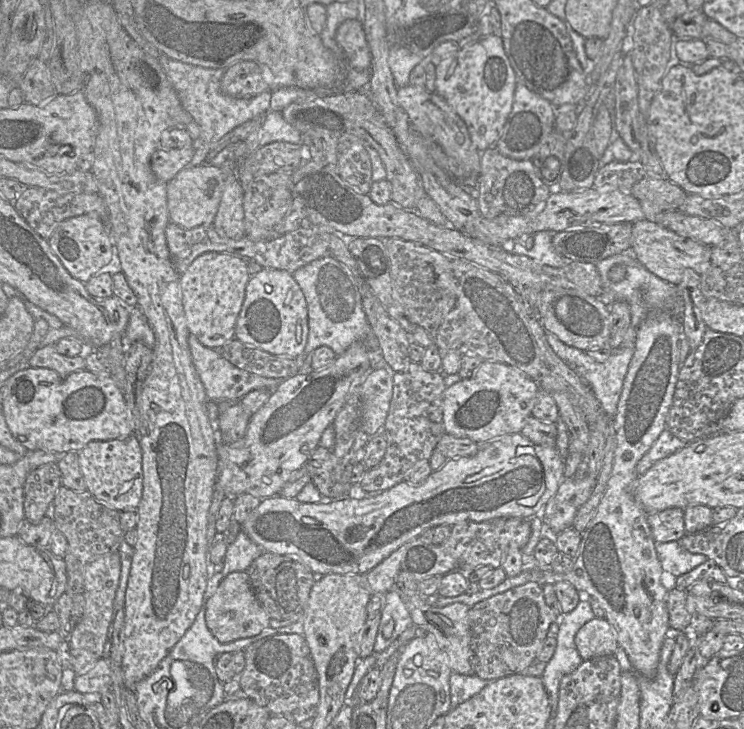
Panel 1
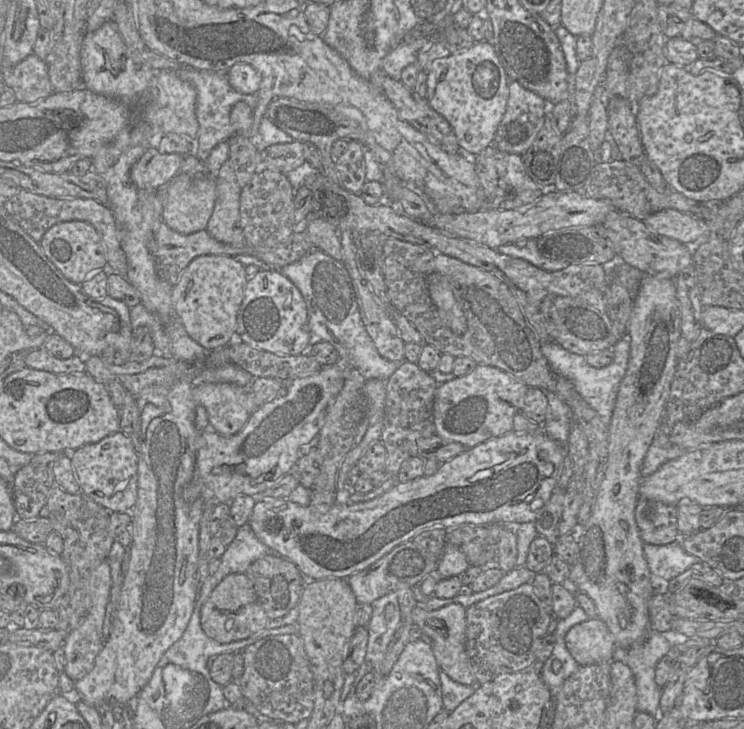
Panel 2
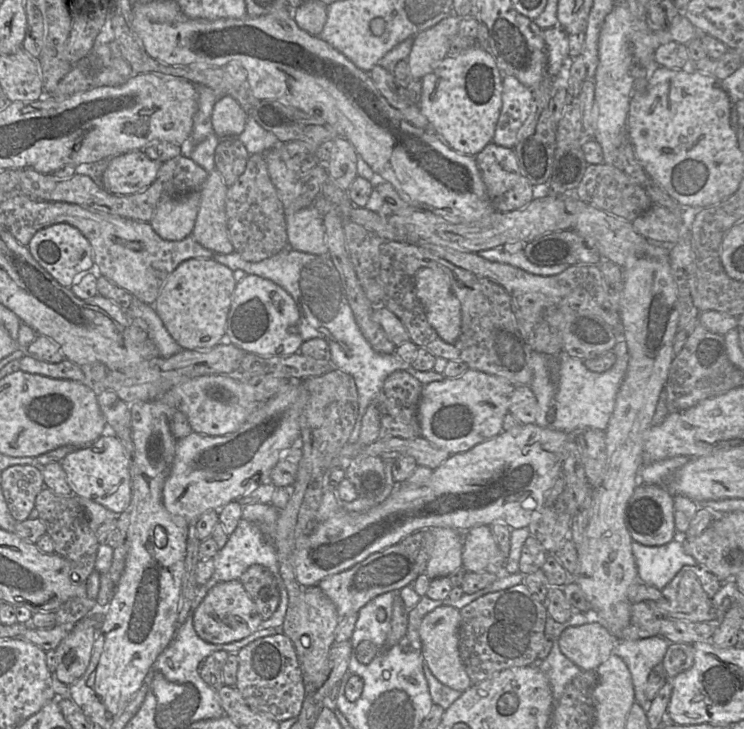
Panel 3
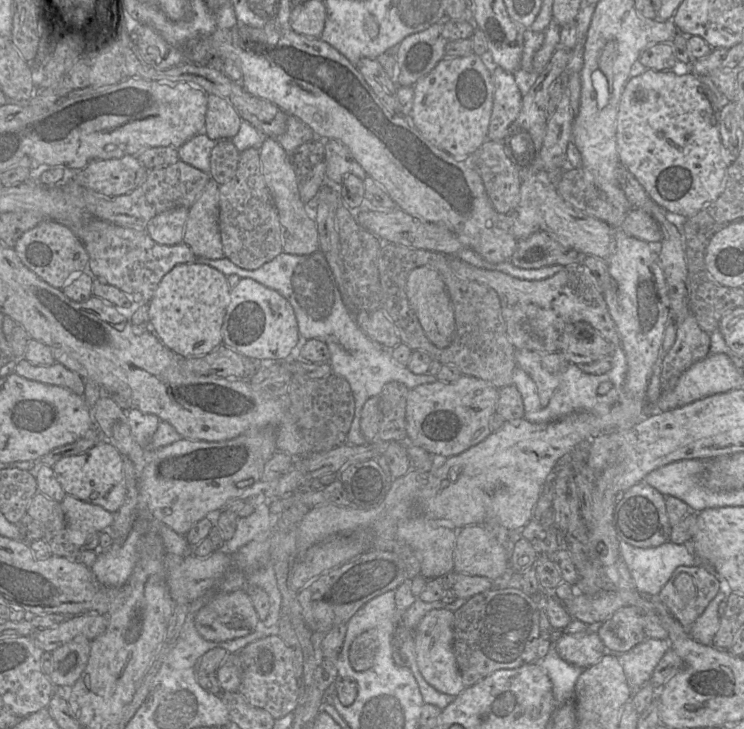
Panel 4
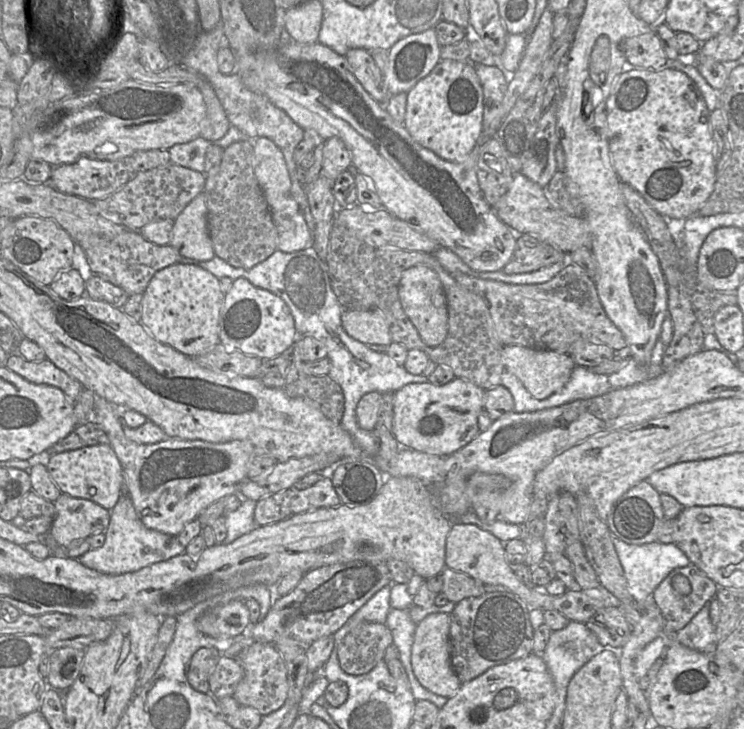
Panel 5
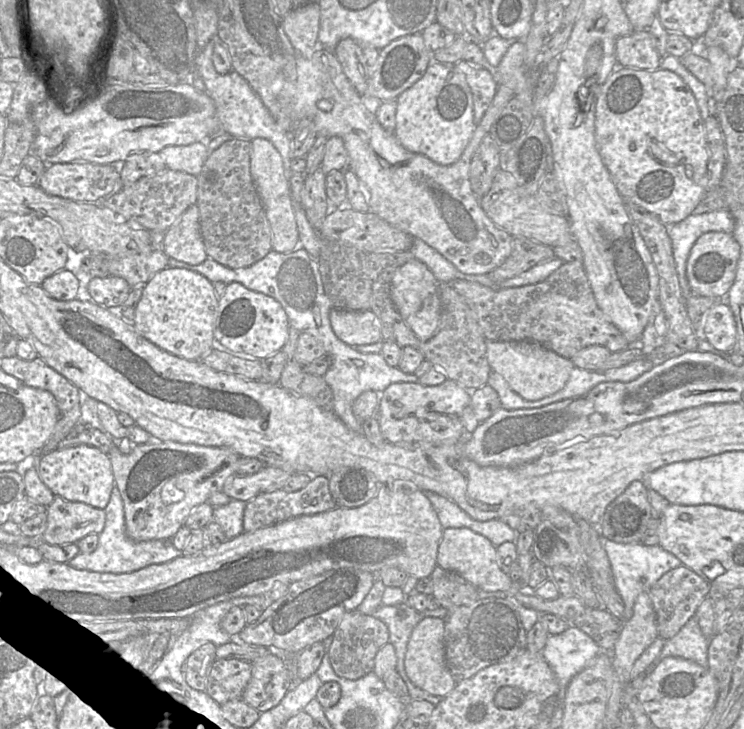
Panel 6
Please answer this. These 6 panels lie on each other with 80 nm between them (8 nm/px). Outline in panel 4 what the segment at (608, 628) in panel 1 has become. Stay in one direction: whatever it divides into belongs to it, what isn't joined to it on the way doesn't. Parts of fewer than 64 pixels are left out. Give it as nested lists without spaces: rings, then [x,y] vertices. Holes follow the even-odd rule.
[[[590,627],[582,632],[562,635],[557,642],[560,657],[581,668],[597,664],[607,652],[596,628]]]

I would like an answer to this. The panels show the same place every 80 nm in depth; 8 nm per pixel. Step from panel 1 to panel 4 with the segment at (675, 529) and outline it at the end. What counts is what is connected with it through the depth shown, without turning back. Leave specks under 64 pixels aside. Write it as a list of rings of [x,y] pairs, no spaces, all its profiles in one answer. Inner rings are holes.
[[[645,482],[623,492],[617,500],[613,523],[620,541],[639,548],[651,548],[669,541],[672,526],[665,504],[665,496]]]

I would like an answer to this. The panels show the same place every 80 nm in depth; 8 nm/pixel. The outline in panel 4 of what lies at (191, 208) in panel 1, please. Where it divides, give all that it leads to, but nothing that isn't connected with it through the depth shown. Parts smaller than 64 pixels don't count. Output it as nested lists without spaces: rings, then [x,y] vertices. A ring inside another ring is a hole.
[[[175,208],[156,215],[145,227],[149,236],[158,244],[174,245],[183,241],[189,208]]]

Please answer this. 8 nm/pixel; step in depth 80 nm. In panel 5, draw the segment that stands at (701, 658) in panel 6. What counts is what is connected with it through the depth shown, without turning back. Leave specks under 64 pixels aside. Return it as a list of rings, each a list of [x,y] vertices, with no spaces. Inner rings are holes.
[[[707,603],[674,639],[682,645],[708,654],[714,654],[717,646],[716,626],[710,619],[710,608]]]

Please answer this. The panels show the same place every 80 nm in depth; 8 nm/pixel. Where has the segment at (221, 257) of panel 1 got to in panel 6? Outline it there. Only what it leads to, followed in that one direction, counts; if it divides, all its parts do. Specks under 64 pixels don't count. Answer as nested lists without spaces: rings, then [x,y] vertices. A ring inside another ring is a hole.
[[[182,268],[157,272],[141,286],[142,295],[132,322],[134,329],[160,349],[189,361],[199,361],[214,347],[214,326],[219,299],[203,275]]]

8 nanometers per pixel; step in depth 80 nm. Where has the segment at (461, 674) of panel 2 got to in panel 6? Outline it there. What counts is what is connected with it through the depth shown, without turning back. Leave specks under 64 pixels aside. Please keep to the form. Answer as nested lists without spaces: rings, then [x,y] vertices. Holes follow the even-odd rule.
[[[422,618],[412,631],[404,661],[410,681],[418,688],[437,697],[447,696],[456,686],[445,662],[444,630],[444,619]]]

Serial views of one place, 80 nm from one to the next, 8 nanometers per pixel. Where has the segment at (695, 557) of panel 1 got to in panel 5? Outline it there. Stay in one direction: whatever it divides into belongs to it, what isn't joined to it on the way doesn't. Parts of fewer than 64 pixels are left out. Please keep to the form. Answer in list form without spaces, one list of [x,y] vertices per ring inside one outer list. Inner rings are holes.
[[[613,537],[612,542],[624,571],[628,591],[639,606],[644,605],[647,599],[652,598],[656,587],[672,570],[691,564],[686,554],[673,543],[653,542],[631,545],[615,537]]]

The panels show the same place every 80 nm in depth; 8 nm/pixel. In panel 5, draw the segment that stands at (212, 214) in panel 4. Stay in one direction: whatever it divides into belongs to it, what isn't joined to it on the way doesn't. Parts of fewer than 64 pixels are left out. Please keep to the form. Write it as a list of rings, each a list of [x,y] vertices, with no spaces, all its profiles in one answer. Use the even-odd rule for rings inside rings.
[[[203,191],[174,220],[169,245],[181,256],[198,261],[215,256],[207,224],[207,207]]]

